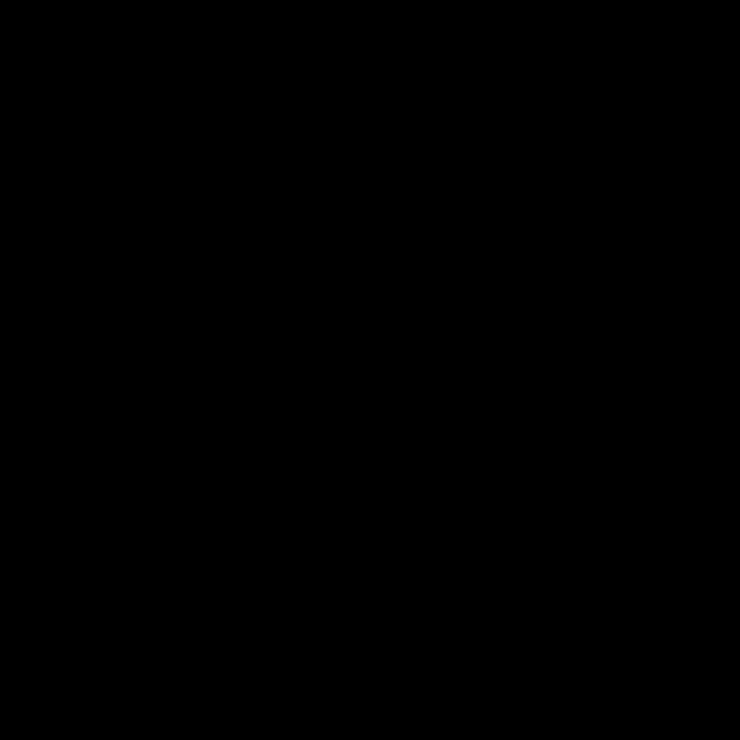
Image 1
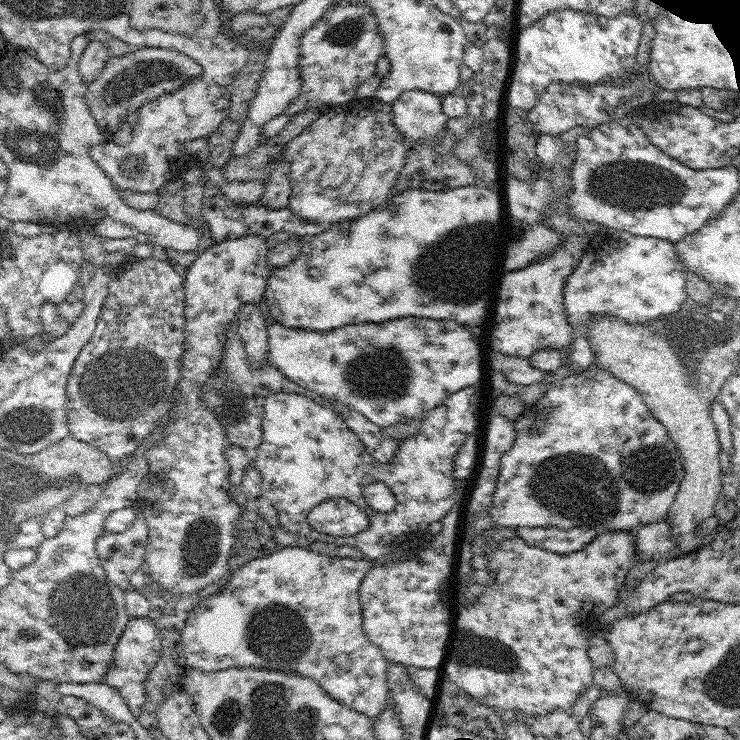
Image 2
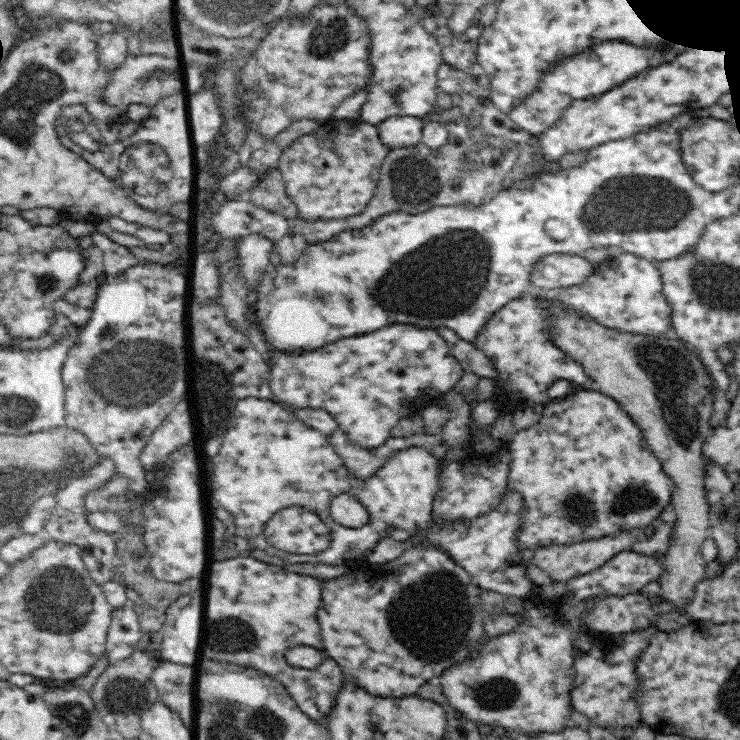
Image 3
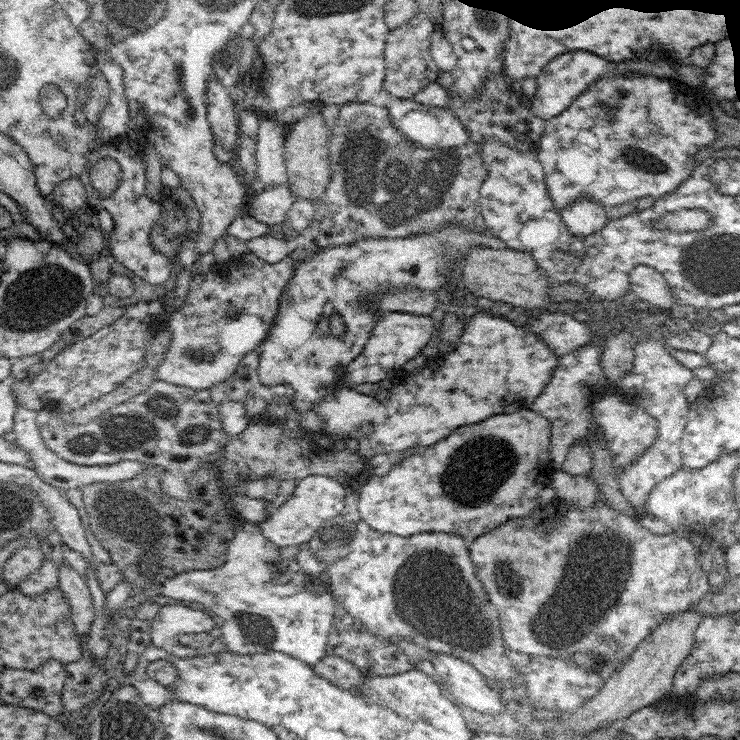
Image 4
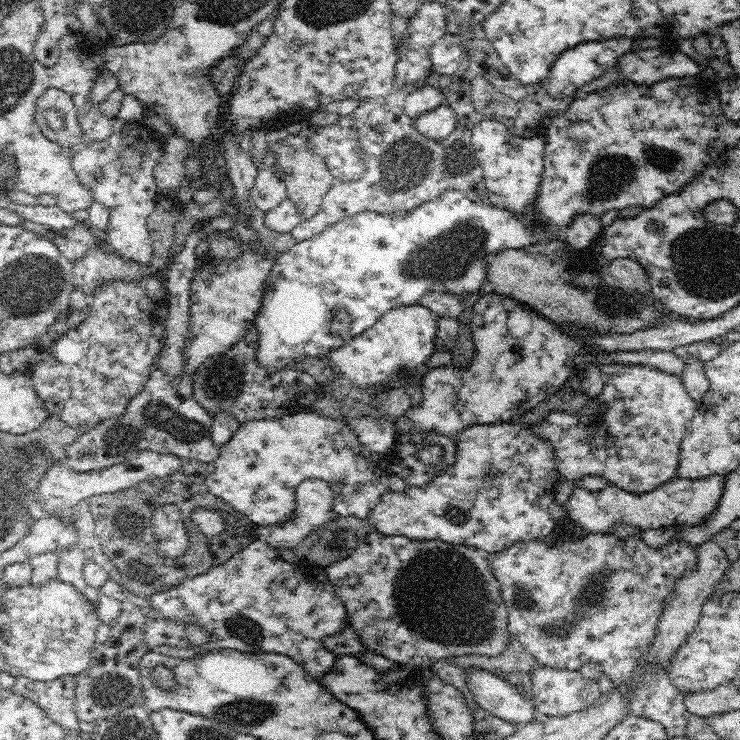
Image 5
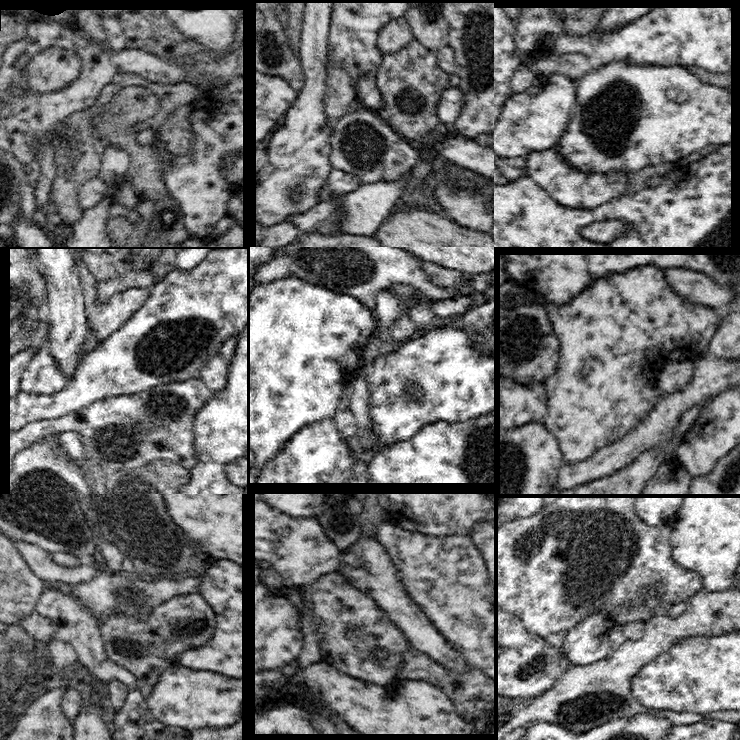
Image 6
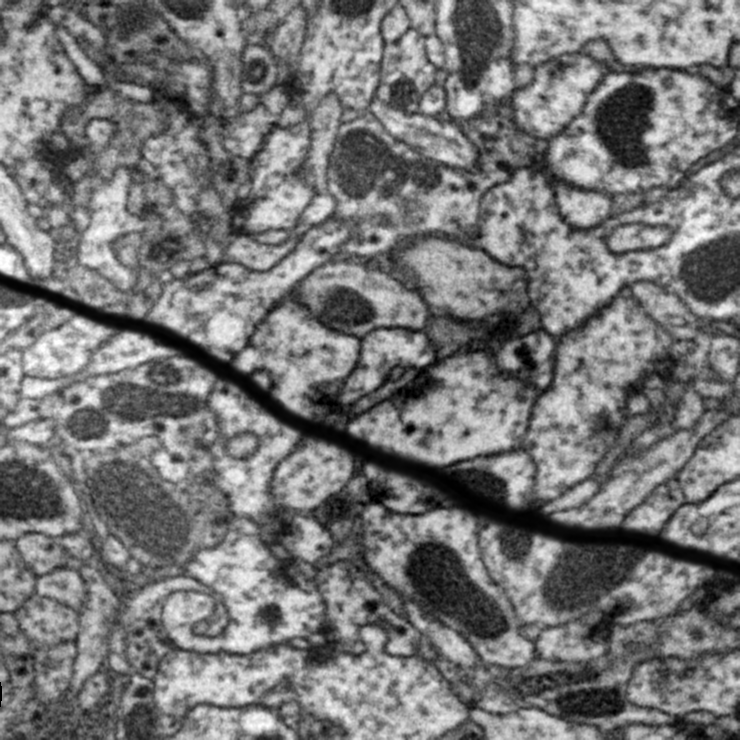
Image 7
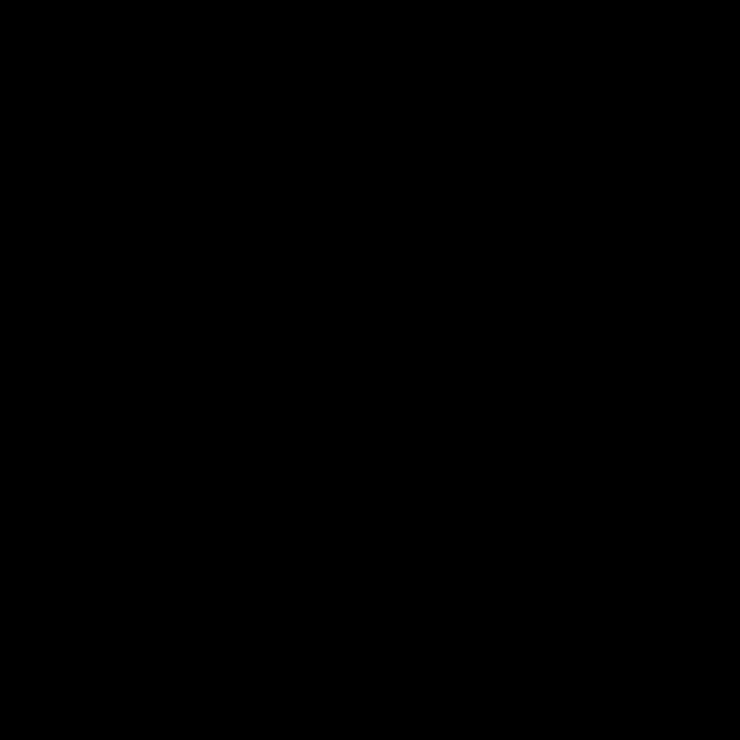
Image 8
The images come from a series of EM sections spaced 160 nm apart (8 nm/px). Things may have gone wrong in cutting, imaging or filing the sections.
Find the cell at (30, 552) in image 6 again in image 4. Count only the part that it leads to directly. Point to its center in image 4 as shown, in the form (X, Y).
(24, 562)

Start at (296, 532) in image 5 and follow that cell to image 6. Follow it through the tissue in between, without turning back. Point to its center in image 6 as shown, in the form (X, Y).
(314, 470)

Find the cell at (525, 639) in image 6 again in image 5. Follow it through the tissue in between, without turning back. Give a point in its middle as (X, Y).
(416, 601)

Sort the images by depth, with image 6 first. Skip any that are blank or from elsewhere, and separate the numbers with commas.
6, 7, 4, 5, 3, 2

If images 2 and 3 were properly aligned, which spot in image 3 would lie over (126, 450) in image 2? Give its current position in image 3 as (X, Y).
(129, 445)

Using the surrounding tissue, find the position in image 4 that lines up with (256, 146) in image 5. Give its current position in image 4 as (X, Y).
(254, 150)

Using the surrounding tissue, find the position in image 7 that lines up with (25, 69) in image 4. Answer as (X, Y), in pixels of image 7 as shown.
(19, 92)

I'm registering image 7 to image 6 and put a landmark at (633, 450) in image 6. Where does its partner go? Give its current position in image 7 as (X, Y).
(621, 477)

